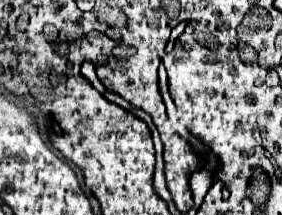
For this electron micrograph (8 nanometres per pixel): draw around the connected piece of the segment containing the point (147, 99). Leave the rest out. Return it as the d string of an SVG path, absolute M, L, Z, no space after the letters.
M99 27L99 29L87 31L87 39L79 41L75 47L83 59L87 59L95 65L97 77L101 79L105 89L121 95L125 101L131 103L131 107L137 107L137 109L143 109L145 113L149 113L153 117L155 127L161 133L161 129L173 131L173 127L169 125L169 119L165 113L165 103L163 103L159 83L157 83L157 67L161 65L167 37L157 37L153 33L155 31L143 31L141 27L137 27L137 29L133 27L133 31L127 27L127 29L121 29L119 39L111 39L105 33L105 29Z

